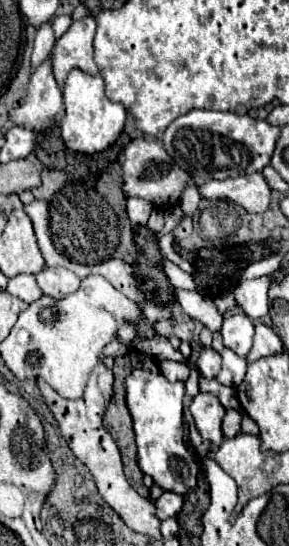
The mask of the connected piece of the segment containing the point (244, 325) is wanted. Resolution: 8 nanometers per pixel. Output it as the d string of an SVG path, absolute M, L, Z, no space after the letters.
M235 313L223 319L221 327L223 345L239 357L247 357L253 343L253 321L245 313Z

